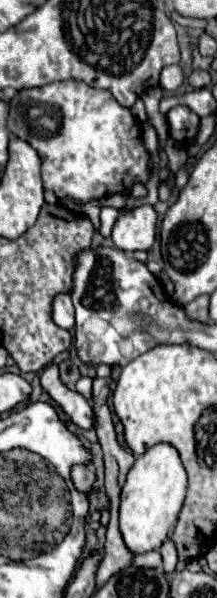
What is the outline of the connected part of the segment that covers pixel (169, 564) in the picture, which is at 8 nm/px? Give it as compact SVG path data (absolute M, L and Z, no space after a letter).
M170 539L164 541L164 545L160 547L160 555L162 555L162 563L164 563L164 573L172 575L174 567L176 567L176 549Z

